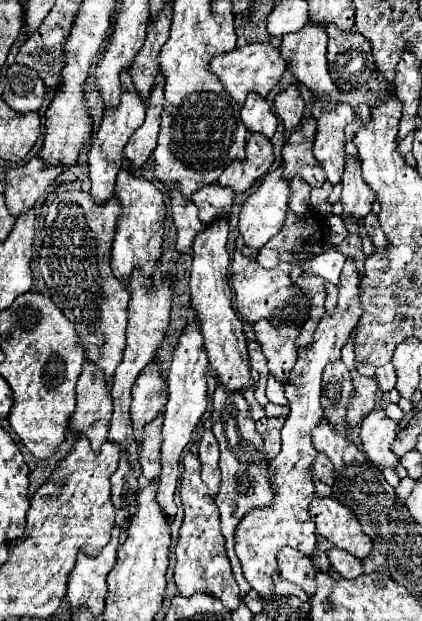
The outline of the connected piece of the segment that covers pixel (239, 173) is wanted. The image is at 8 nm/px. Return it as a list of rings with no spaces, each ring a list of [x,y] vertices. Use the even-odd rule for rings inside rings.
[[[251,133],[247,139],[247,157],[243,161],[231,163],[219,177],[221,187],[231,187],[235,193],[245,193],[249,187],[261,179],[273,165],[271,141],[263,135]]]

